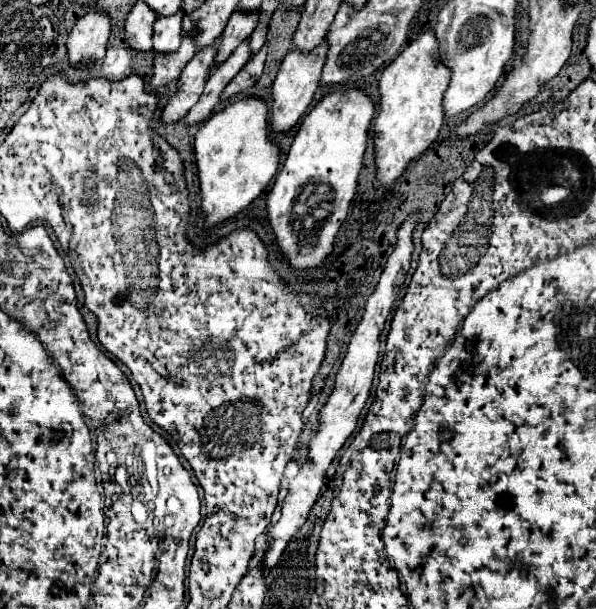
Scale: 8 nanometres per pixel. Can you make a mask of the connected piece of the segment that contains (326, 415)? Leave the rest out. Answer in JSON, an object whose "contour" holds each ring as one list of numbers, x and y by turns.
{"contour":[[413,213,407,219,407,223,403,223,403,227,399,229,397,247,389,255,387,265,385,265,385,269,381,273,381,279,379,279,375,291,371,293,371,297,367,299,367,305,365,305,365,313,361,317,361,323,357,325,355,333,351,335,347,353,345,353,345,357,341,361,341,367,337,371,337,377,335,377,333,393,327,399,327,403,323,405,323,409,319,411,319,431,317,431,317,435,309,443,307,461,299,469,299,475,289,481,289,493,287,493,287,497,281,503,281,517,267,531,267,535,271,537,271,541,269,541,269,545,267,545,267,549,265,549,263,557,261,557,263,575,267,575,269,569,273,569,279,563,285,547,295,537,295,533,301,529,301,525,307,521,307,517,309,517,309,513,311,513,311,509,313,509,313,505,315,505,315,501,319,497,319,491,323,487,323,475,325,475,325,471,329,469,331,461,335,459,337,451,343,447,343,443,347,441,347,437,357,427,357,417,359,417,365,401,369,399,371,381,373,381,373,373,375,373,375,363,379,359,379,335,381,335,381,331,385,327,385,319,387,319,387,315,389,315,395,299,399,297,401,285,405,283,405,275,409,271,411,253,413,253,411,235,413,235,413,231,417,227,417,221,419,221,419,213]]}

